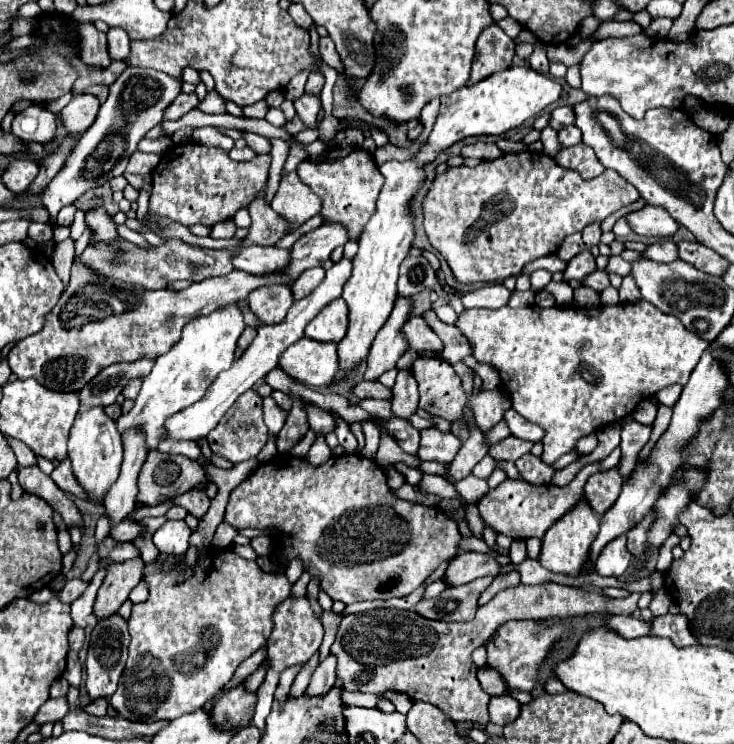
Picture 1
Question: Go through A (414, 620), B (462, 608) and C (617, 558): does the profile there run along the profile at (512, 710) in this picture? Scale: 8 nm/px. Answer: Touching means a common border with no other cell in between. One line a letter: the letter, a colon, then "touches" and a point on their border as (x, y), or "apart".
A: touches (487, 708)
B: apart
C: apart

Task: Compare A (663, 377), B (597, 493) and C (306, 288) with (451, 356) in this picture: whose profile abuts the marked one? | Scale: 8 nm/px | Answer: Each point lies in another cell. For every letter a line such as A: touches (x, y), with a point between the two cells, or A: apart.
A: touches (465, 336)
B: apart
C: apart

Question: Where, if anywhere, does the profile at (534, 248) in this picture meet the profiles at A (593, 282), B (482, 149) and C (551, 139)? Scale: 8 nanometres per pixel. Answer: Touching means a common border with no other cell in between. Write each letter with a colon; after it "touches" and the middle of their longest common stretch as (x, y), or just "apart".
A: apart
B: touches (493, 159)
C: touches (548, 155)

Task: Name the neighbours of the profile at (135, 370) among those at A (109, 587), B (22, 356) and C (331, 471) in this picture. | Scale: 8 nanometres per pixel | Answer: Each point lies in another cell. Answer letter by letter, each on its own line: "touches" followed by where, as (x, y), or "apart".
A: apart
B: touches (114, 364)
C: apart

